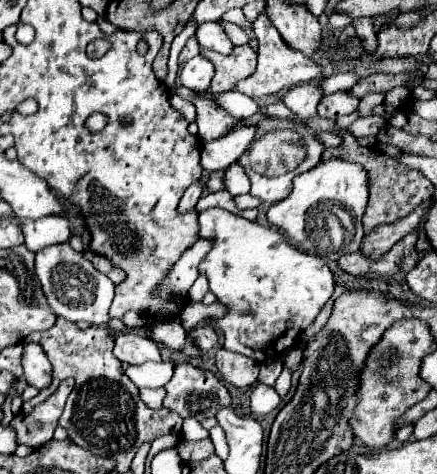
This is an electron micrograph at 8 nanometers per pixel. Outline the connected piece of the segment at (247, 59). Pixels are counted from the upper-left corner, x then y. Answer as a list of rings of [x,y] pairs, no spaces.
[[[250,45],[236,46],[230,56],[218,56],[218,52],[202,50],[206,58],[210,58],[216,66],[216,80],[210,84],[210,92],[220,94],[234,88],[236,82],[248,78],[254,72],[256,54]]]

